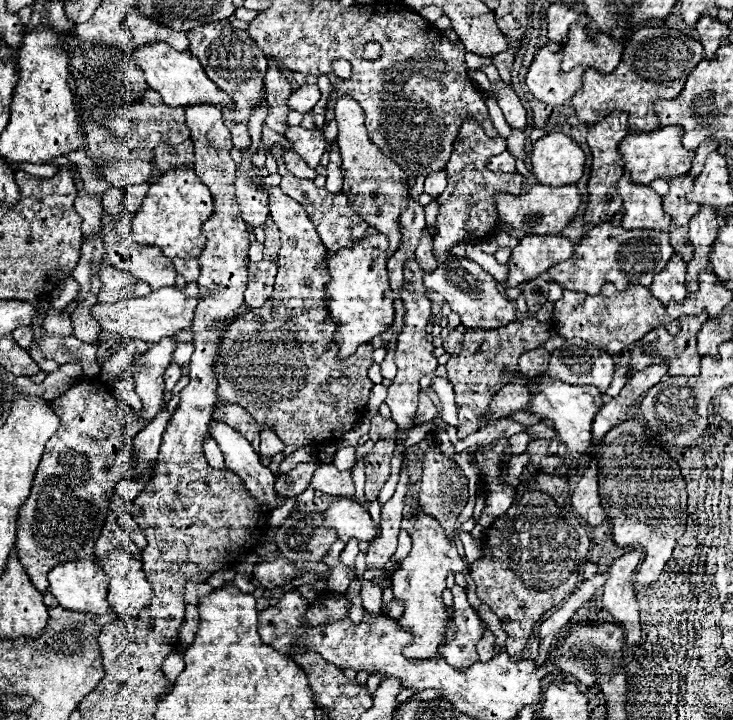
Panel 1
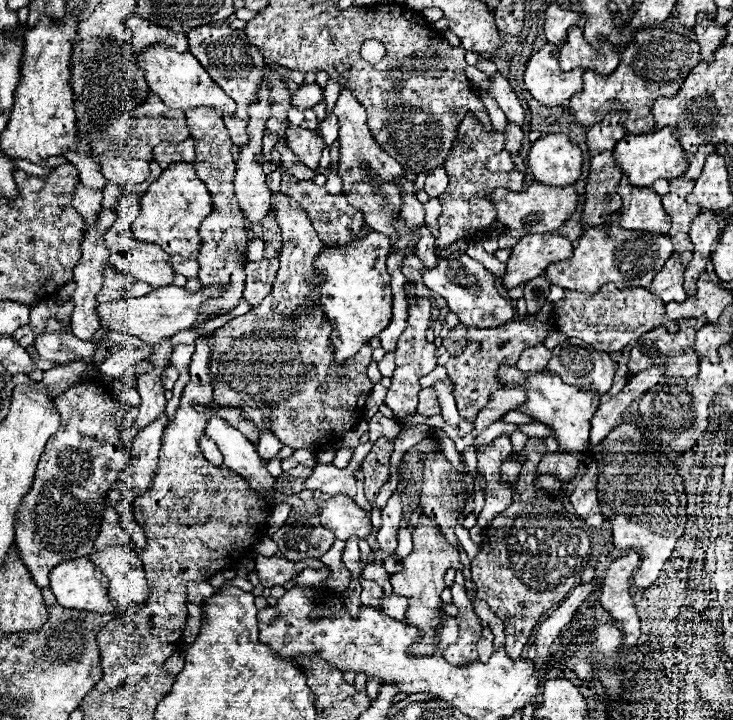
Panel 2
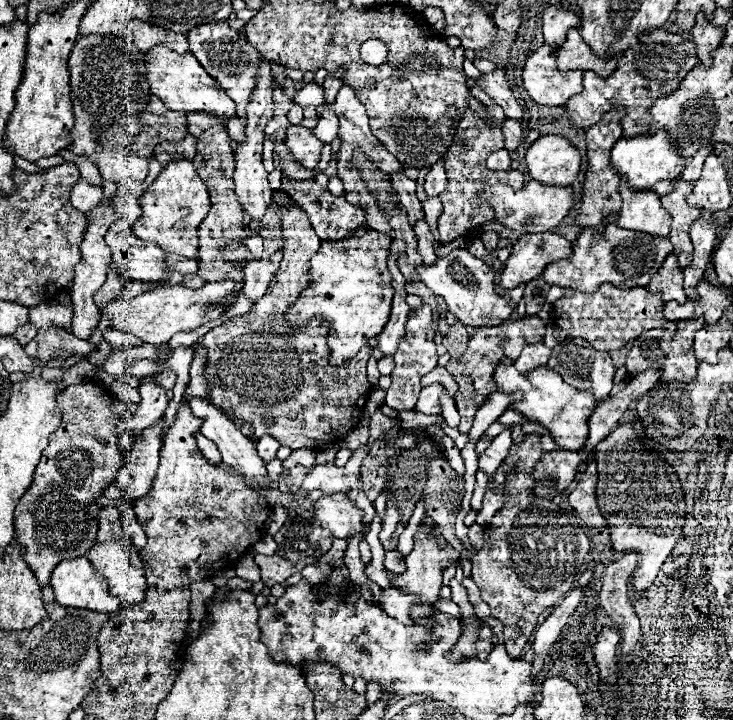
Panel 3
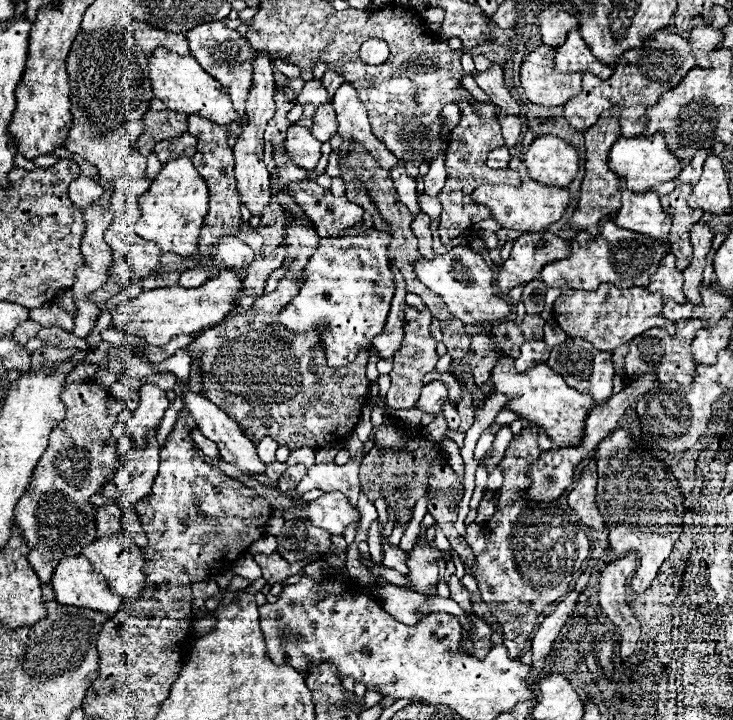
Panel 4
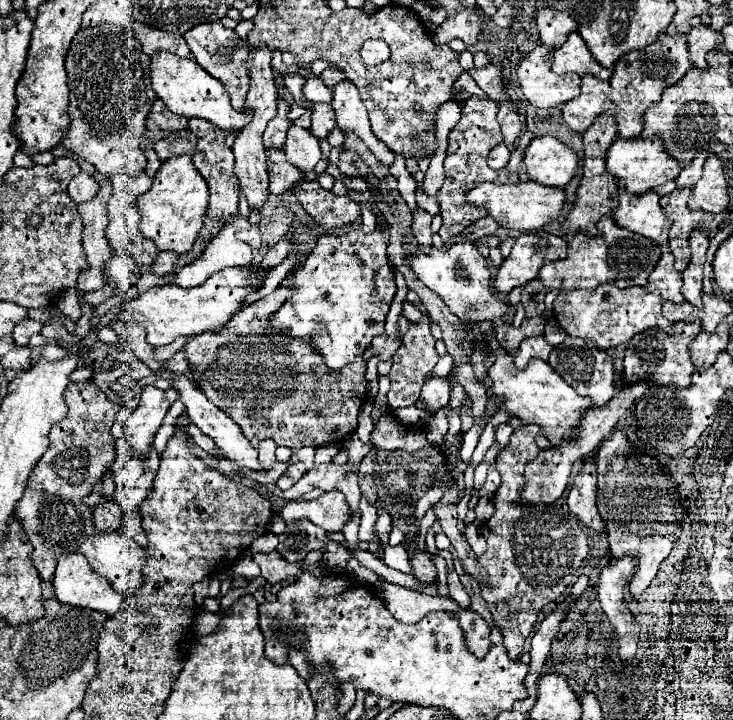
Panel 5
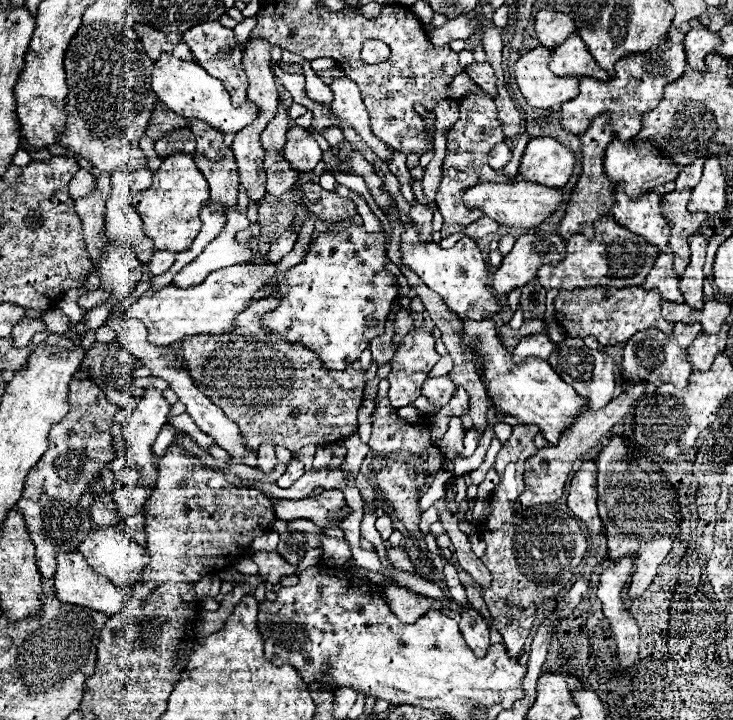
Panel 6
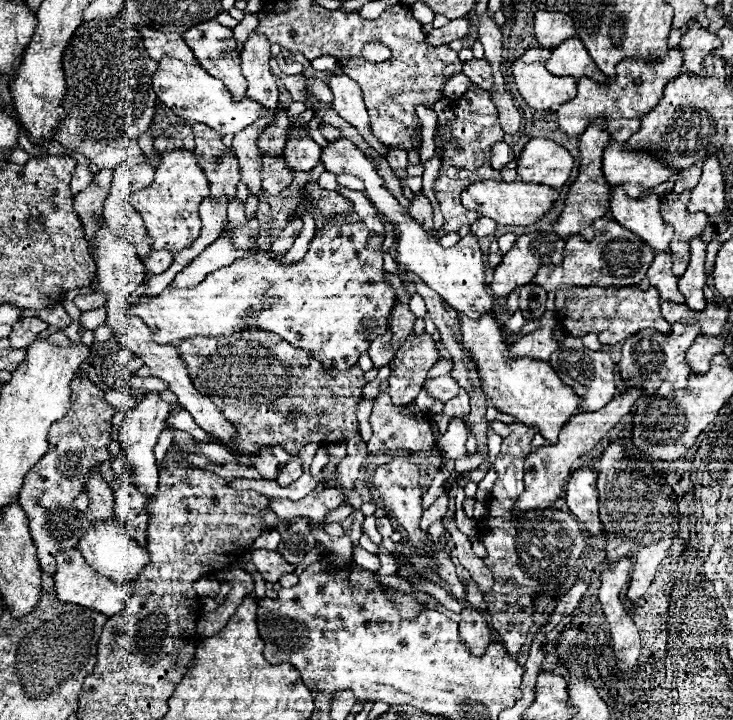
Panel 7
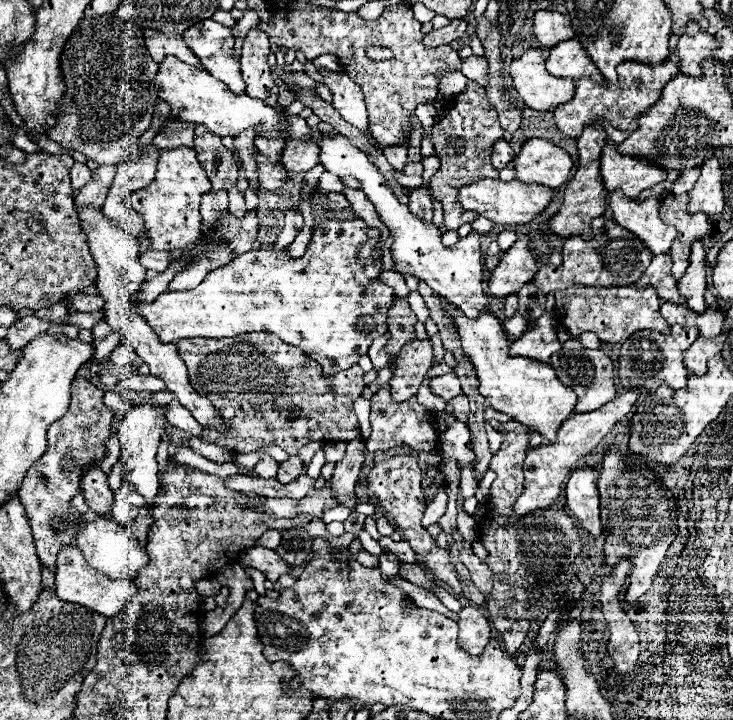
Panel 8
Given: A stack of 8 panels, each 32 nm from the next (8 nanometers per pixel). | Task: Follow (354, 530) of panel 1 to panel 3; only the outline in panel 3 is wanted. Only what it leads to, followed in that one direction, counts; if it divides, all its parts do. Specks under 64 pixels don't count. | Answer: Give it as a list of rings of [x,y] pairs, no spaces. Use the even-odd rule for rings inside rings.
[[[330,494],[320,498],[312,516],[320,526],[332,530],[332,534],[342,540],[346,540],[350,534],[368,532],[368,526],[364,524],[364,512],[356,508],[356,504],[344,494]]]

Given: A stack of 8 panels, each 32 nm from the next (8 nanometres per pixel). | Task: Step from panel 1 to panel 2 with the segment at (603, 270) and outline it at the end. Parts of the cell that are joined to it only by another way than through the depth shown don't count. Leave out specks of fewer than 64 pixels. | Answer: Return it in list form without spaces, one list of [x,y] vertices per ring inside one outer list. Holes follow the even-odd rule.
[[[608,222],[586,230],[584,236],[576,242],[574,256],[552,264],[546,270],[546,278],[560,288],[578,292],[598,292],[600,286],[606,282],[614,282],[616,288],[646,288],[650,286],[652,276],[656,276],[664,268],[672,252],[674,248],[668,234],[626,232],[616,222]]]

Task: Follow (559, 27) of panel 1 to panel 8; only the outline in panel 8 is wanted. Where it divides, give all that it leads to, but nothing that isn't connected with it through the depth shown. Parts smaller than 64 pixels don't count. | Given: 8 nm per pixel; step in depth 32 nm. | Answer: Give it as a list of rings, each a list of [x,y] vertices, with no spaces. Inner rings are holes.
[[[538,10],[534,14],[534,34],[544,48],[552,48],[562,40],[574,38],[574,28],[568,14]]]

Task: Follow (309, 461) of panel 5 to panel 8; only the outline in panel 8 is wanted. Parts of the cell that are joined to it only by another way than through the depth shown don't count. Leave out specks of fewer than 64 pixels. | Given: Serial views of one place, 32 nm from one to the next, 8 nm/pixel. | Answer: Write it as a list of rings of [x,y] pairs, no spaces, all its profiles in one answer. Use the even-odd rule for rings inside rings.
[[[312,442],[312,444],[306,444],[306,446],[298,452],[298,456],[300,456],[300,458],[302,458],[302,462],[304,462],[304,466],[308,466],[308,464],[310,464],[312,456],[314,456],[322,446],[324,446],[324,442]]]

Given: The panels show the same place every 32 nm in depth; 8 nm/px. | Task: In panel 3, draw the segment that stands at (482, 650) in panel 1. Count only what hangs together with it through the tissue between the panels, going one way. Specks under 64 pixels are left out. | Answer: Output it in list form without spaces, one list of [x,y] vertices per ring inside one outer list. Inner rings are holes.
[[[488,626],[480,628],[480,638],[476,642],[478,648],[478,660],[486,660],[488,654],[492,652],[492,630]]]

